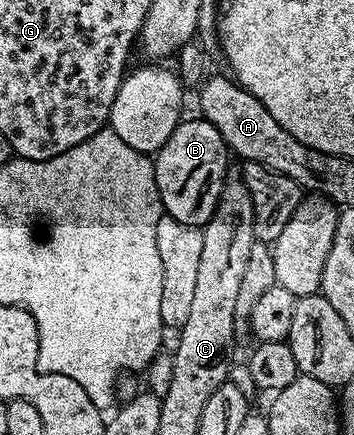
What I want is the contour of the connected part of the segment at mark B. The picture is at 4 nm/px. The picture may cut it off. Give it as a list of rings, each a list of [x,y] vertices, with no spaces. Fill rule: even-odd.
[[[196,118],[179,123],[153,156],[155,181],[164,213],[177,218],[177,222],[196,226],[207,224],[217,206],[223,181],[227,178],[227,156],[227,143],[209,121]]]

